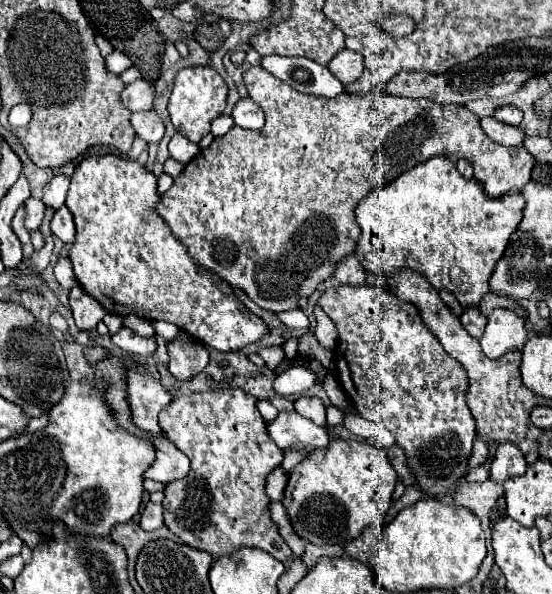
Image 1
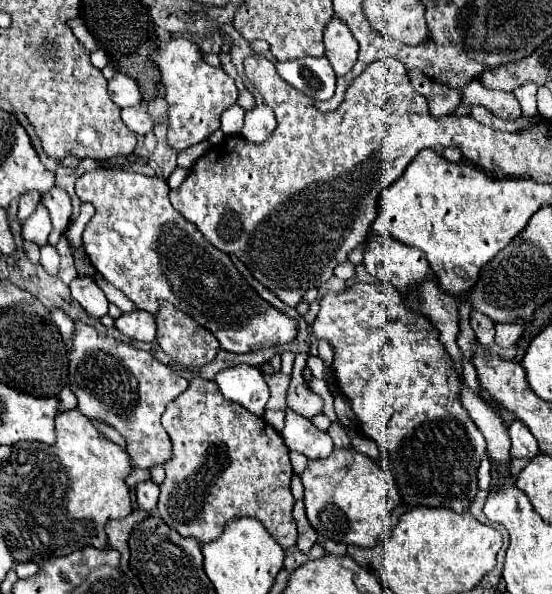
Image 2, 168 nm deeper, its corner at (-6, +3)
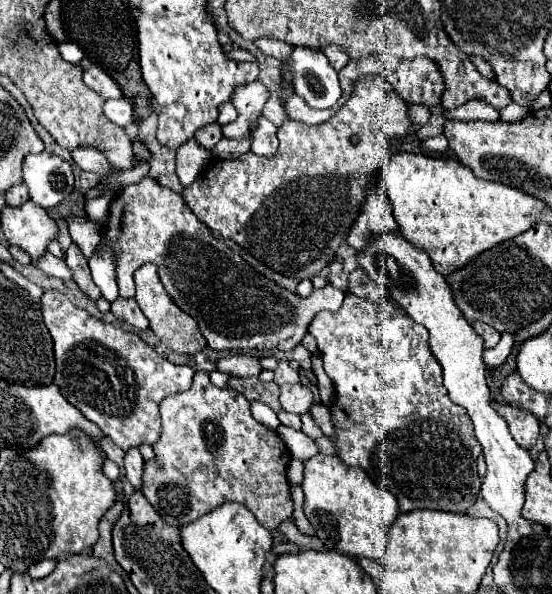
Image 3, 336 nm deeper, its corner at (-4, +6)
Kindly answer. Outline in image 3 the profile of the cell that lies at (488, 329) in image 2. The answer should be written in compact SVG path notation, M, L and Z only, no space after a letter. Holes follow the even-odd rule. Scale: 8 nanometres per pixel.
M475 321L475 323L471 323L471 327L475 329L475 333L485 341L485 347L487 349L491 349L491 347L495 347L497 343L499 343L499 333L491 327L491 325L487 325L487 323L481 323L481 321Z

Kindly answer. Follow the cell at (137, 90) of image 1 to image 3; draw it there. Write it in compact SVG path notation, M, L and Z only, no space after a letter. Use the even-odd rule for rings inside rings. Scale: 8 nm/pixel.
M91 65L85 69L85 75L83 75L85 83L97 91L103 99L121 99L123 97L123 91L119 87L119 83L101 67L101 65Z

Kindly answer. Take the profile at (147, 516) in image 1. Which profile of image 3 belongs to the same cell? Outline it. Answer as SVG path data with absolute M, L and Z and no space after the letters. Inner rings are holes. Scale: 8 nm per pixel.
M139 449L127 451L123 469L125 469L125 479L133 485L133 489L139 491L139 493L143 493L143 469L145 469L145 461L143 461Z

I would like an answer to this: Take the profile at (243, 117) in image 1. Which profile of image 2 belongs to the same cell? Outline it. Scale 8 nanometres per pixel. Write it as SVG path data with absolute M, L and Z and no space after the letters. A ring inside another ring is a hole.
M259 104L245 114L245 126L243 126L241 134L249 142L263 144L273 134L275 126L277 126L277 120L275 120L273 110L265 104Z

